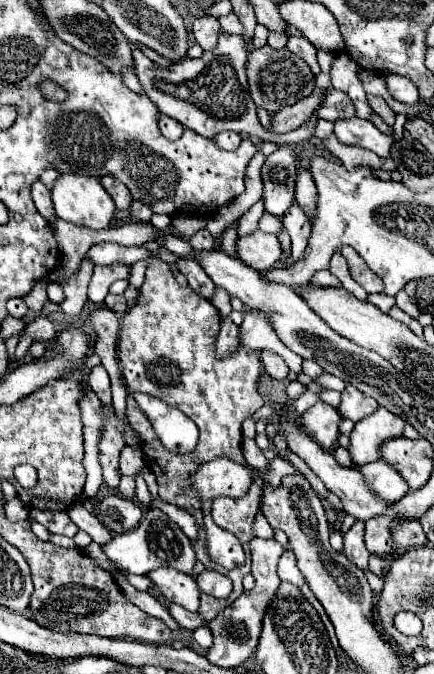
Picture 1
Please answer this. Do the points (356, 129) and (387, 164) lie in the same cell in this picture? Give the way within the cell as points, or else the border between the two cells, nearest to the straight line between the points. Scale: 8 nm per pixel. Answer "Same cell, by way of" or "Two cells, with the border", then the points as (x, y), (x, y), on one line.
Two cells, with the border (334, 133), (342, 143), (349, 146), (366, 148), (371, 152), (375, 152), (381, 158), (390, 157)

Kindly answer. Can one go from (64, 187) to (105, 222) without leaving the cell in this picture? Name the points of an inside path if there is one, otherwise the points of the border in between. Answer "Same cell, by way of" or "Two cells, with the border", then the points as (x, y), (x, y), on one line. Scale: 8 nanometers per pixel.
Same cell, by way of (72, 187)

